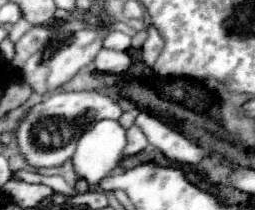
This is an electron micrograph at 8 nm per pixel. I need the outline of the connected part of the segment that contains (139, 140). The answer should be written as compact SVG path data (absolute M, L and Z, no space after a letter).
M135 124L127 130L127 138L129 138L129 144L125 148L125 156L131 156L131 154L137 154L141 150L145 150L149 146L145 134L141 132L141 128L137 128Z

